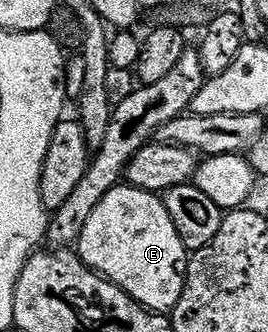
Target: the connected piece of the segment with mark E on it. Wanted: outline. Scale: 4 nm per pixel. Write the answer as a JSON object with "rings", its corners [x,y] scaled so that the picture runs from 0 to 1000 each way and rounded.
{"rings":[[[437,557],[347,630],[284,729],[284,765],[384,840],[459,867],[563,943],[634,943],[694,867],[701,747],[616,608],[578,578]]]}

